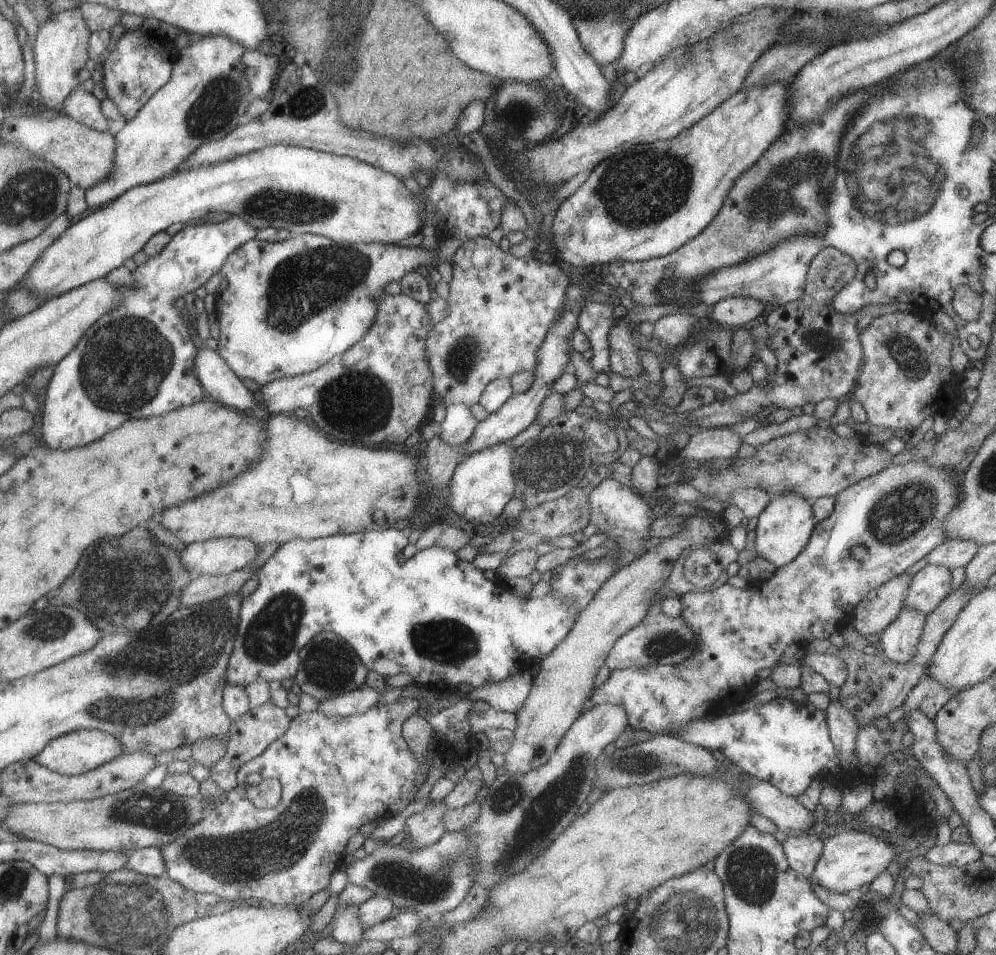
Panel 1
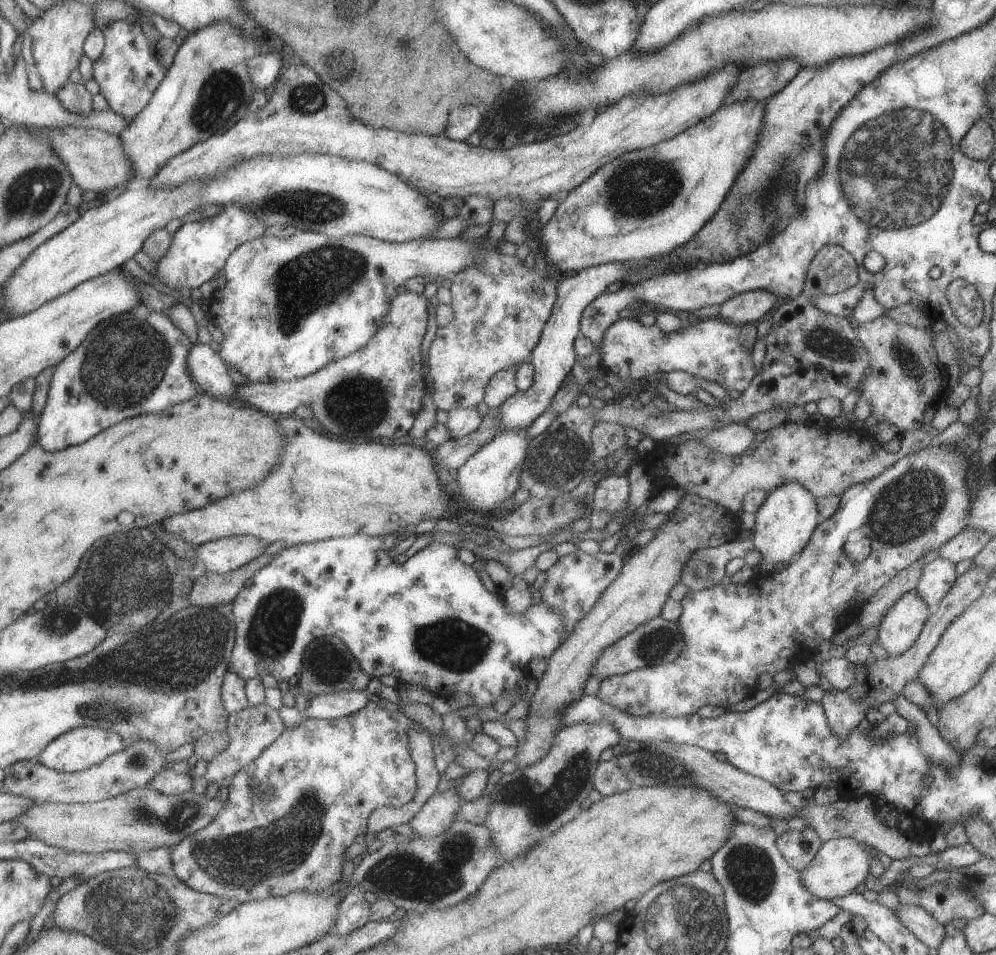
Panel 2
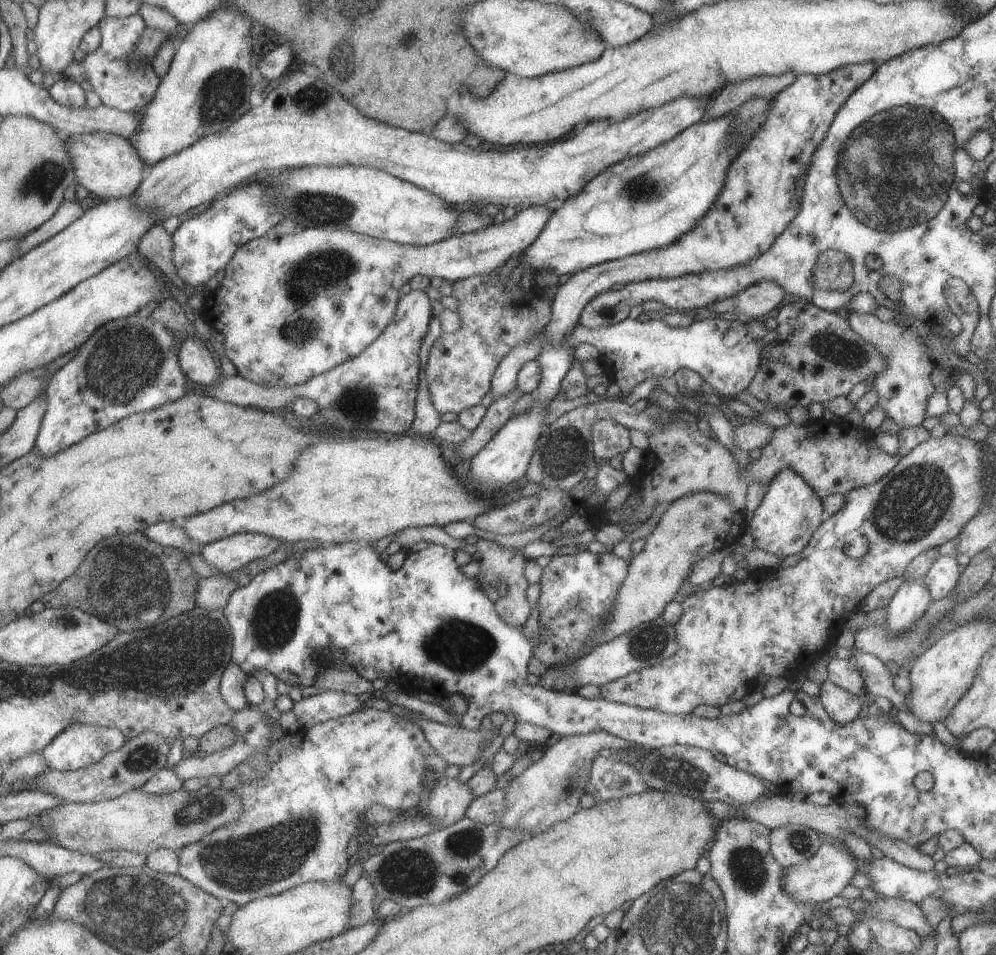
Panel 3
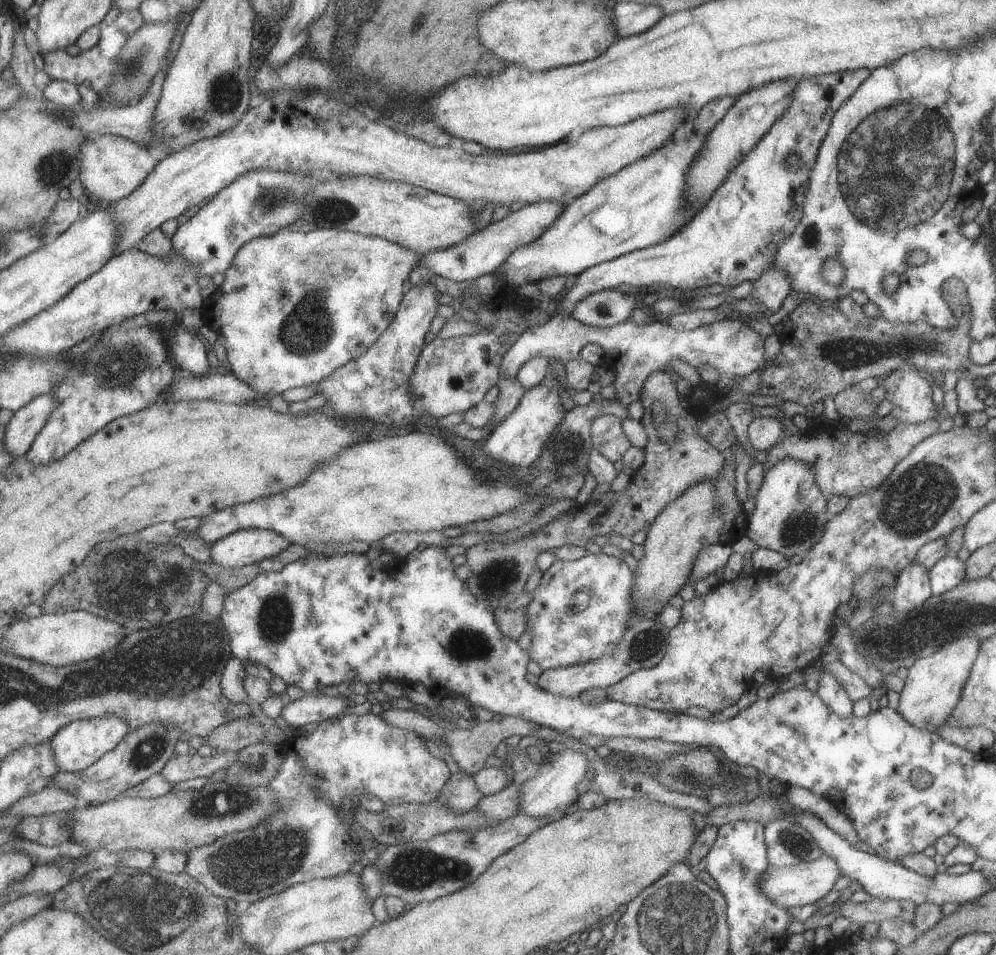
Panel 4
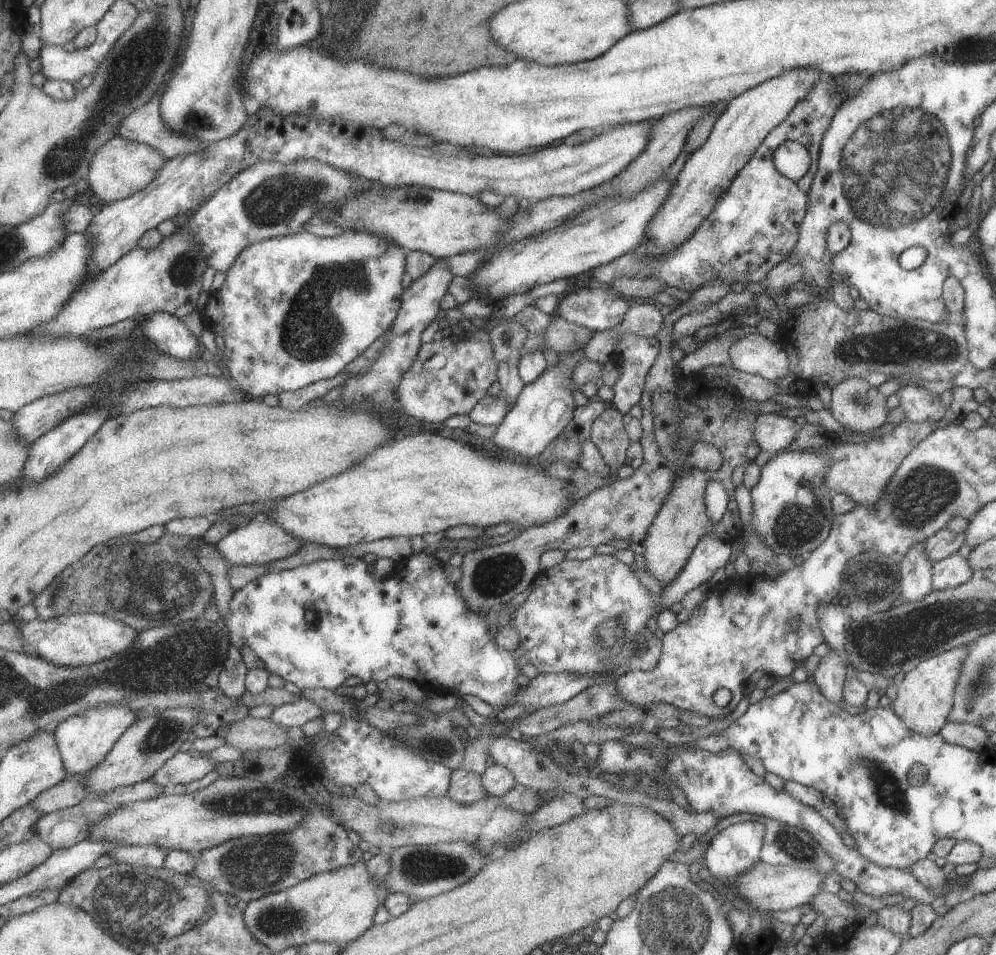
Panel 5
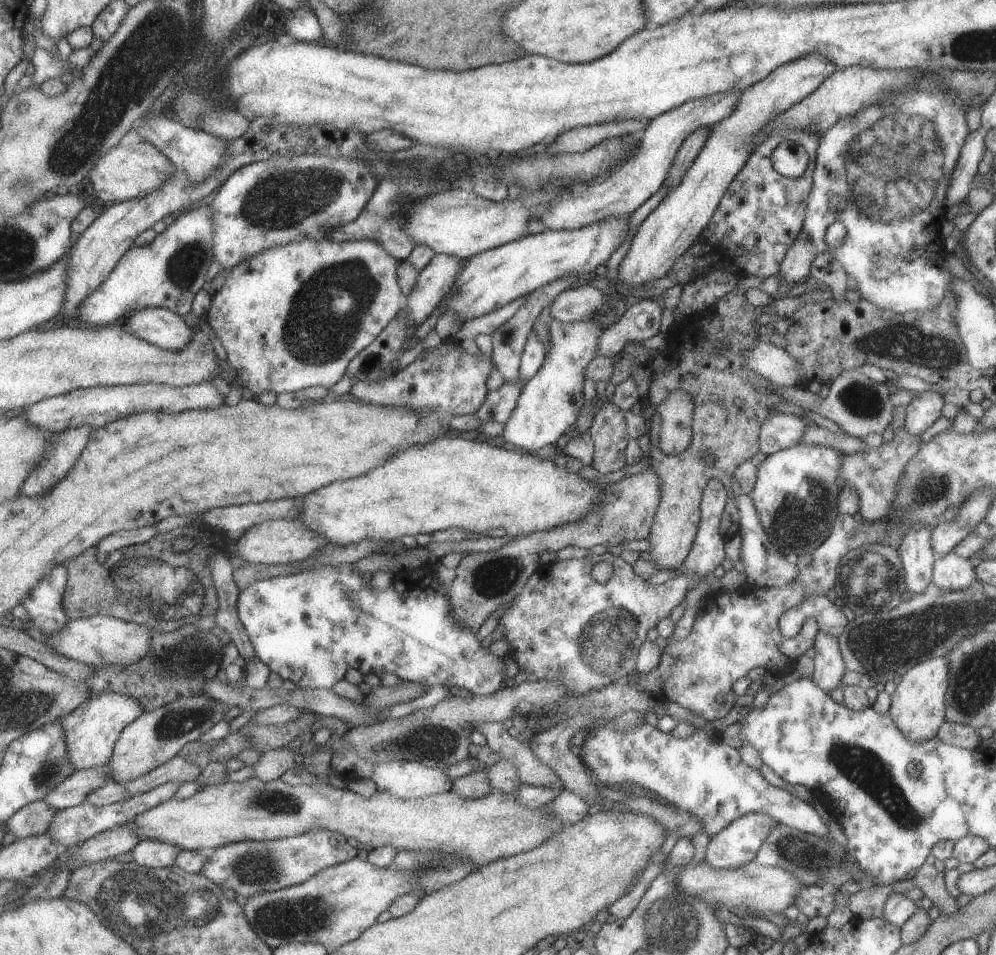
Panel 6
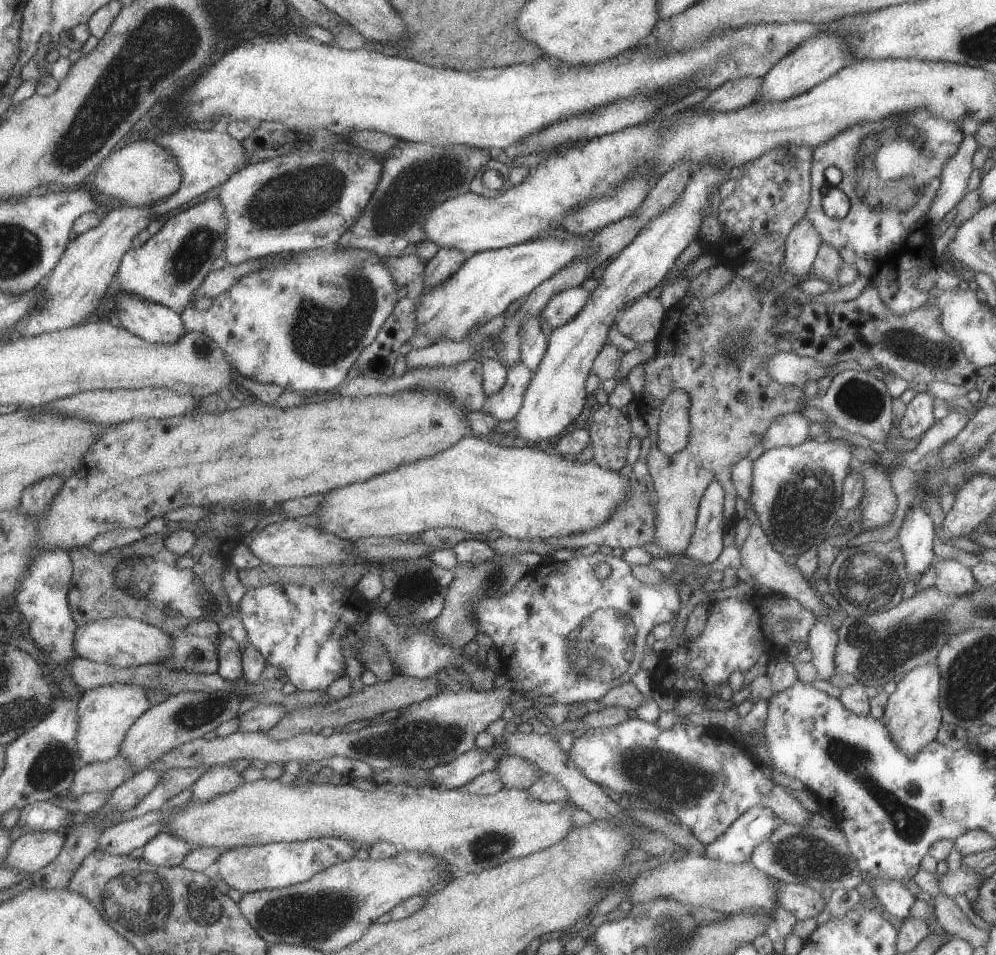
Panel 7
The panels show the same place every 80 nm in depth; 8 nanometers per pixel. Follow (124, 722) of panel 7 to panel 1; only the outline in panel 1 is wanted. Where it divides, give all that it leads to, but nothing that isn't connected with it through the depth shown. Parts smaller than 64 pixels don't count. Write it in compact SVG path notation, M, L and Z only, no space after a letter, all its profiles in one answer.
M79 729L50 740L32 759L57 774L69 776L90 771L121 753L121 743L114 736L97 729Z

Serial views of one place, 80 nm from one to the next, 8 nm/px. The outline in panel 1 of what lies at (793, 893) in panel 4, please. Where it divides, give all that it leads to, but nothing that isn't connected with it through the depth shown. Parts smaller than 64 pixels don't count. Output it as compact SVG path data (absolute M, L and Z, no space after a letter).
M843 831L822 840L820 857L815 861L810 878L816 885L834 893L856 893L862 884L869 884L895 856L894 849L881 838L865 831Z

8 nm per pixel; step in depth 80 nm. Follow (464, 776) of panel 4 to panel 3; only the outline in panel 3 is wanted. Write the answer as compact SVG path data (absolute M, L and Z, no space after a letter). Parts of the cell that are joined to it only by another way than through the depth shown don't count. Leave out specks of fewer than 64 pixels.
M443 777L437 782L423 806L420 806L424 813L427 813L437 828L446 827L464 817L467 805L475 798L466 782L461 783L457 777Z

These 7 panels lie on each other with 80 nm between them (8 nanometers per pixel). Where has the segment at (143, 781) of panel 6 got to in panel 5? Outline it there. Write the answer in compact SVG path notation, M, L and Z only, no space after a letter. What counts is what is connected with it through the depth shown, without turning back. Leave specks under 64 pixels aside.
M179 750L169 760L166 760L149 779L161 788L186 785L191 781L199 780L215 766L217 762L212 763L201 754L185 753Z

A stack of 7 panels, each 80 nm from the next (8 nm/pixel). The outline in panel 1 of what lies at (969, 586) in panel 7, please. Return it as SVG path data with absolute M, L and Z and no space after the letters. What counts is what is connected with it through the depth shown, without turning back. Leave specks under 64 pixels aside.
M926 565L910 580L901 607L920 610L927 616L951 590L950 570L943 565Z

